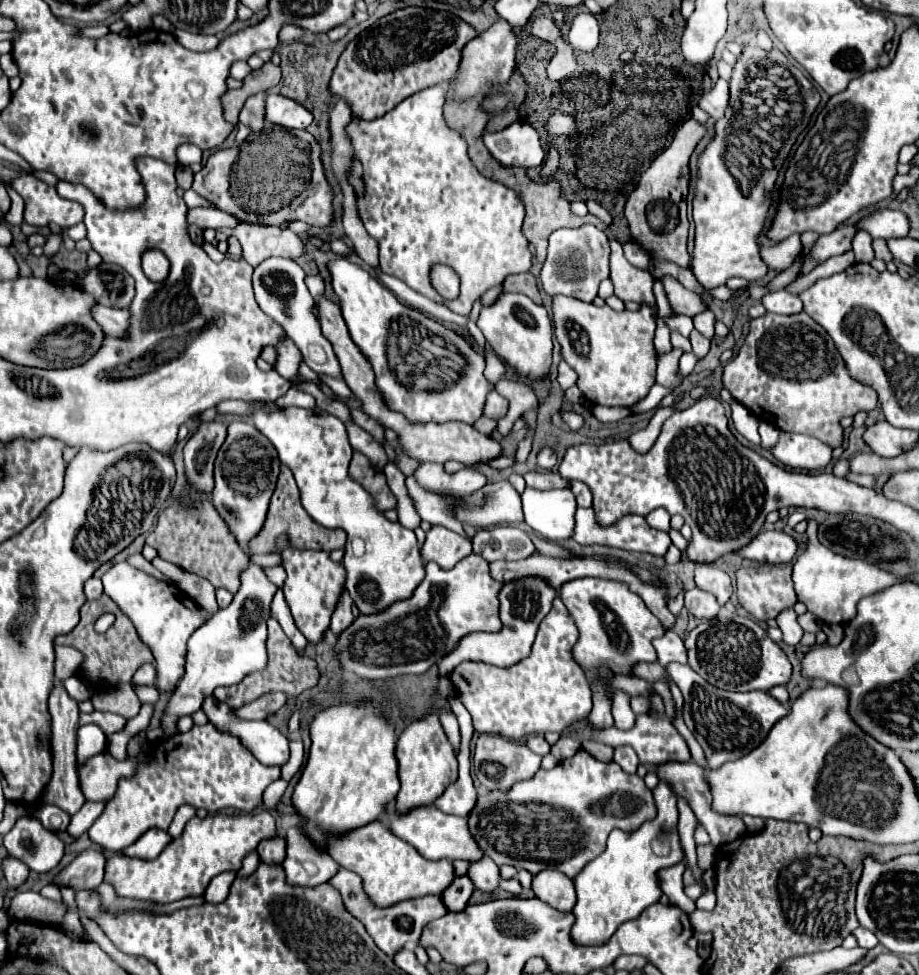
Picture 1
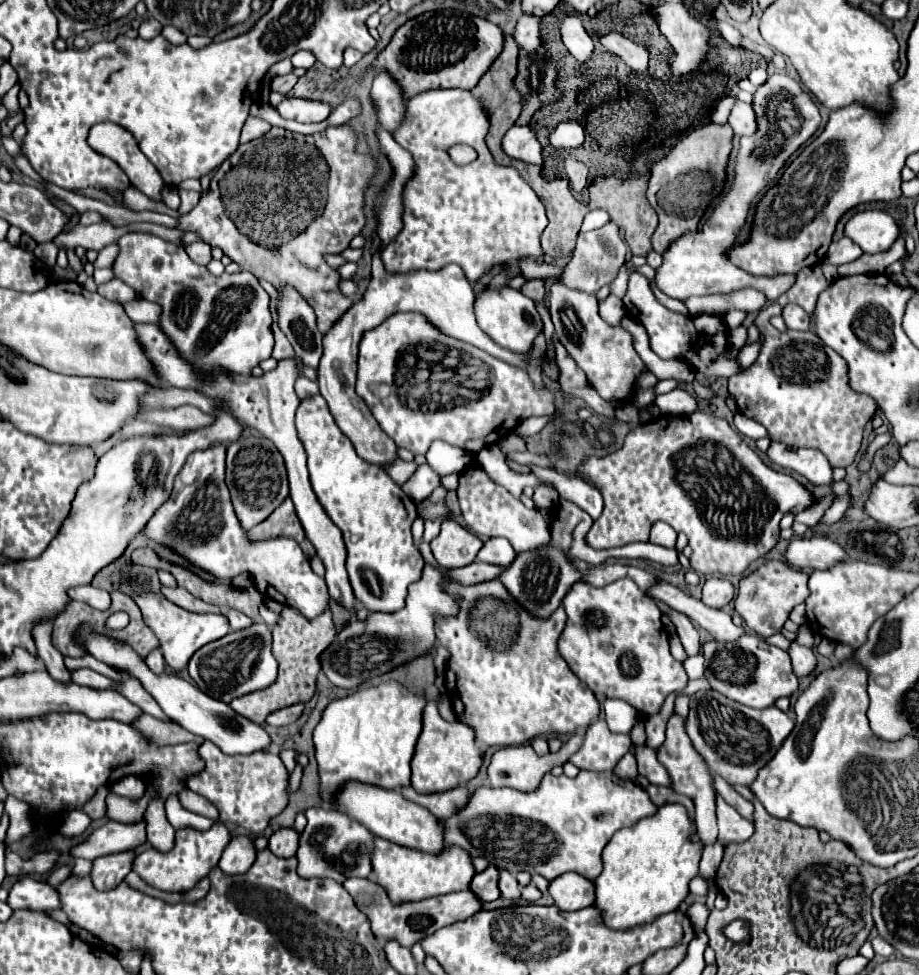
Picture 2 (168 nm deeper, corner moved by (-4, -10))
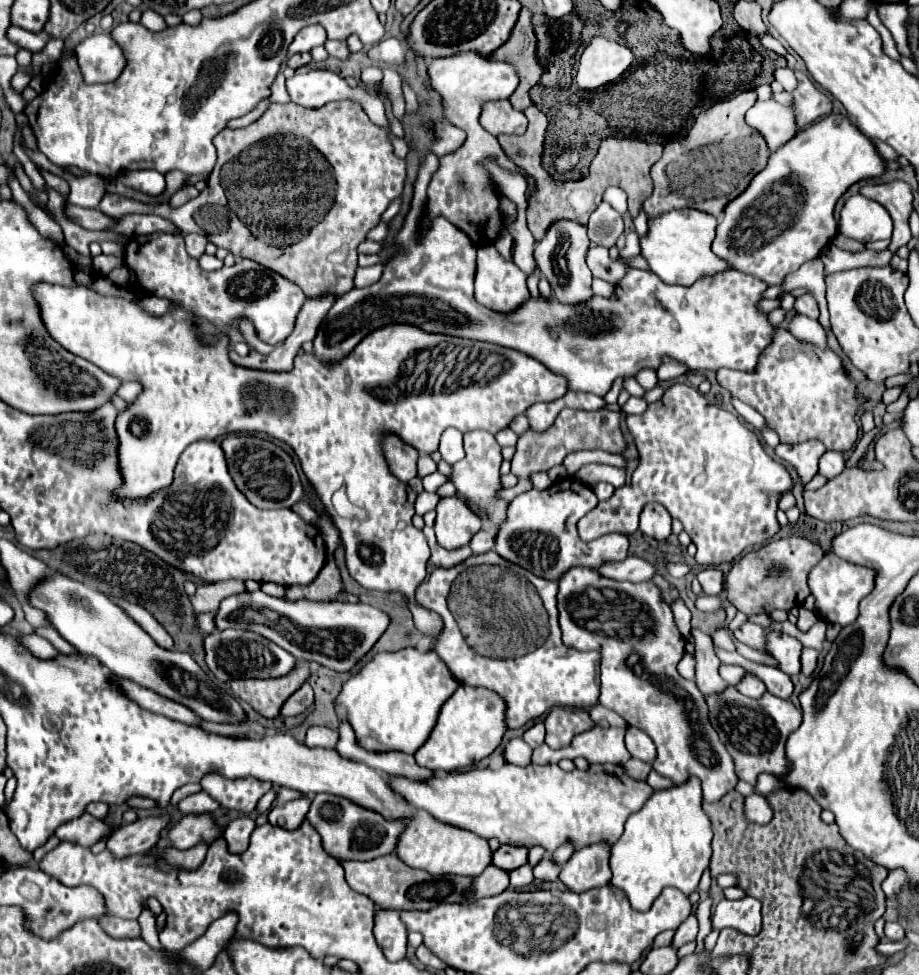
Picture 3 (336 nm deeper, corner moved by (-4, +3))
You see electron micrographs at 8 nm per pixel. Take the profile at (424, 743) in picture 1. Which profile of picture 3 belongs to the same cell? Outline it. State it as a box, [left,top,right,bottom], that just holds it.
[414,686,504,772]

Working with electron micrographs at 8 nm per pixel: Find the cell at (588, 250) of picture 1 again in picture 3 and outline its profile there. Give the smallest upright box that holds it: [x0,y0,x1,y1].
[588,202,624,248]

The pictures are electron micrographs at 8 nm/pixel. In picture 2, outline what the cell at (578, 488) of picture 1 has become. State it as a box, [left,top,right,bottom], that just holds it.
[527,463,604,519]

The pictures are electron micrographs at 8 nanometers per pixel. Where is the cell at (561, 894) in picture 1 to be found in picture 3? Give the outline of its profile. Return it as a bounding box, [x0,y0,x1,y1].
[560,846,610,892]

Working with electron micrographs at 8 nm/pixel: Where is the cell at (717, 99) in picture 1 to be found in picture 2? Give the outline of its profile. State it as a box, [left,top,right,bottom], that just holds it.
[728,101,758,137]

